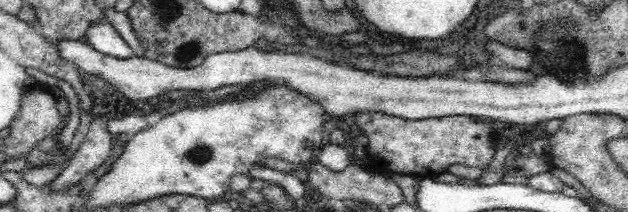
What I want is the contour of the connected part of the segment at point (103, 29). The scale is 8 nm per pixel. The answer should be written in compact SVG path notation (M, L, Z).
M91 21L86 28L84 42L103 55L113 56L119 60L127 60L132 50L123 41L121 35L107 21Z

